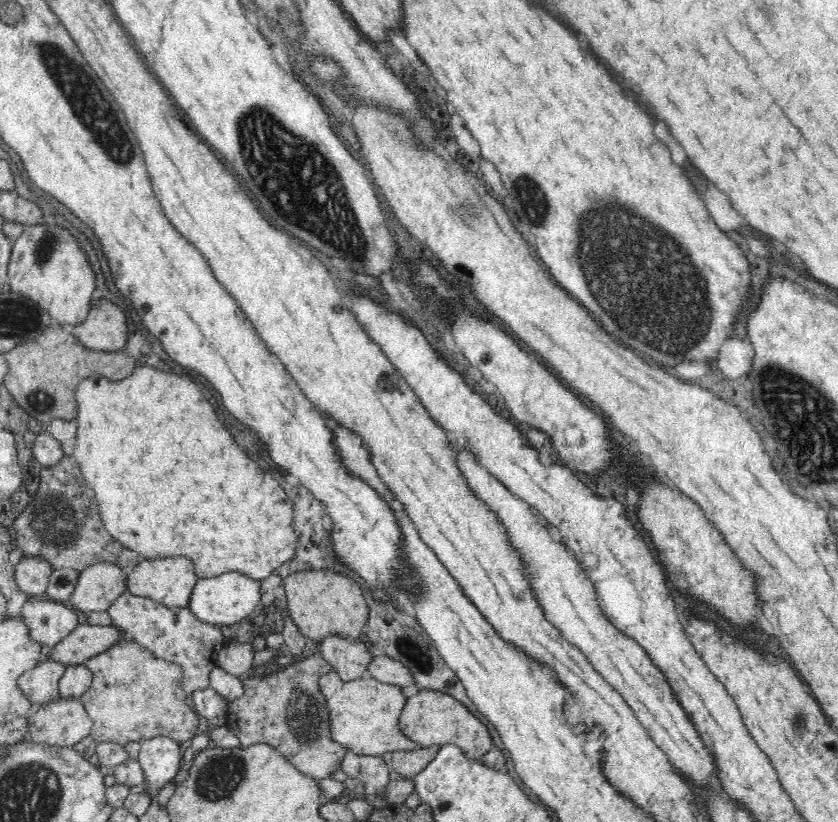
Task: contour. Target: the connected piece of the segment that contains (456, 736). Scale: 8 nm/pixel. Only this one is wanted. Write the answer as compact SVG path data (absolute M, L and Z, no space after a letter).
M420 690L416 695L405 699L397 724L402 734L419 746L455 745L466 758L482 760L493 748L493 739L488 728L468 711L464 703L442 691Z

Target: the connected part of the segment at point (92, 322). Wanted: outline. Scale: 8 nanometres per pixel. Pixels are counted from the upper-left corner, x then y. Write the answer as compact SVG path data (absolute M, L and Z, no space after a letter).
M94 300L88 317L74 326L76 335L86 349L101 350L109 357L128 342L128 322L124 310L110 300Z

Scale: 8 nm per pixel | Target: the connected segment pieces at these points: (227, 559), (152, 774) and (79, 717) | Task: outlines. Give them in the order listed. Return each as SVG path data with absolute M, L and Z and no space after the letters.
M150 360L135 368L132 376L118 382L93 374L80 382L74 394L77 424L73 455L88 488L96 492L105 530L143 559L188 557L196 578L242 573L262 580L277 573L298 549L292 530L294 510L286 492L236 444L214 406L190 378L156 374Z
M166 737L150 738L140 743L142 749L137 762L145 778L146 794L149 792L154 798L182 770L181 744Z
M79 697L42 703L29 715L30 742L73 747L92 734L93 722Z

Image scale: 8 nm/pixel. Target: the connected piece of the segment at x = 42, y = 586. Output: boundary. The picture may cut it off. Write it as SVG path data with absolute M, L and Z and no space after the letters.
M21 559L14 566L14 579L16 585L31 598L33 595L42 594L48 588L52 565L45 564L44 560Z

